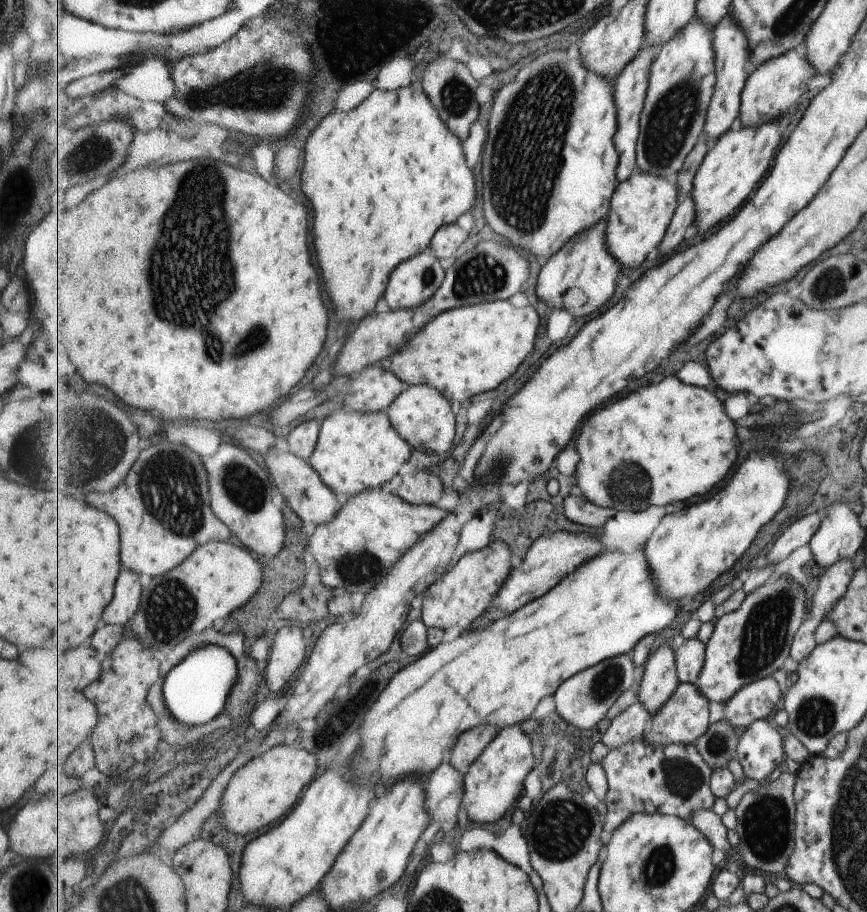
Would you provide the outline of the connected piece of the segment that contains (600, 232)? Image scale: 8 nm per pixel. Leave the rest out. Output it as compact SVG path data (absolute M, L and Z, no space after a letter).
M606 218L596 227L587 229L571 239L554 258L545 264L538 274L535 294L549 307L569 310L575 318L587 318L595 310L603 308L617 290L617 276L621 265L611 256L606 246Z

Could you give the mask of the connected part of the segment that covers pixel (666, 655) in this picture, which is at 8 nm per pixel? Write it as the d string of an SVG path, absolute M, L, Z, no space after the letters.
M668 641L649 657L644 666L637 702L640 702L655 718L670 701L680 683L676 651Z

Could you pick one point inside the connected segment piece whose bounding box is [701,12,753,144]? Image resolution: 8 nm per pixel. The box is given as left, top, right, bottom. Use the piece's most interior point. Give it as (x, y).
(732, 53)

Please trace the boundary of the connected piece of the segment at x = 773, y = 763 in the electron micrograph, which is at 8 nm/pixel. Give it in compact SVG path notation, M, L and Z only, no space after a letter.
M772 718L756 720L742 731L736 752L744 774L757 781L773 778L786 759L784 736L775 728Z

